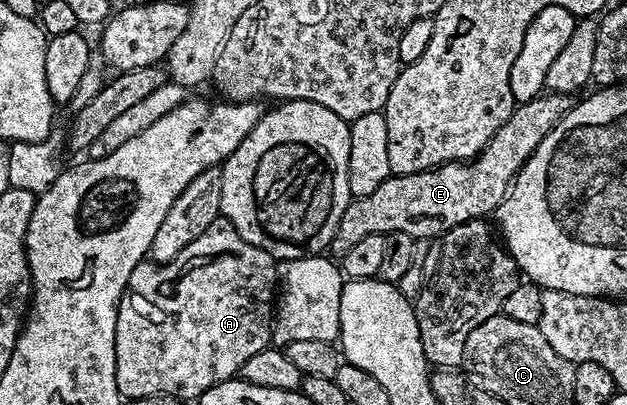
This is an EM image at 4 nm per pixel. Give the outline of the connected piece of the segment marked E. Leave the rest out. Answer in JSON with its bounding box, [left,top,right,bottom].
[331,92,573,255]

